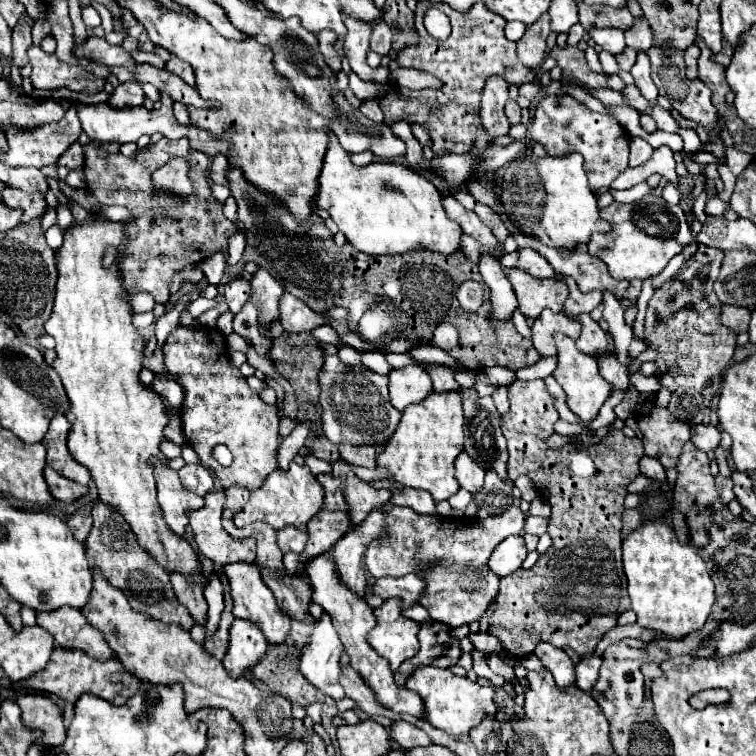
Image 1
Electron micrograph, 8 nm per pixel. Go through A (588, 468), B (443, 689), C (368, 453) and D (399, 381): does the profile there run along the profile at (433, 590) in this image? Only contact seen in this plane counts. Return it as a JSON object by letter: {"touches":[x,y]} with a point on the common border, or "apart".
{"A":{"touches":[498,588]},"B":"apart","C":"apart","D":"apart"}

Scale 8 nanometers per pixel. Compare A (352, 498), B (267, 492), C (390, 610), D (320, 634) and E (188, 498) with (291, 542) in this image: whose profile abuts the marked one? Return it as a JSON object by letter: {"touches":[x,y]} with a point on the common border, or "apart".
{"A":"apart","B":{"touches":[294,525]},"C":"apart","D":"apart","E":"apart"}

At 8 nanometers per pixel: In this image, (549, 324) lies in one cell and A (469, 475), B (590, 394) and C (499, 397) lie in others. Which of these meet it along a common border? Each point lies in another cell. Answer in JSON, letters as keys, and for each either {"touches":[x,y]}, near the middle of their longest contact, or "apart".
{"A":"apart","B":{"touches":[561,333]},"C":"apart"}

